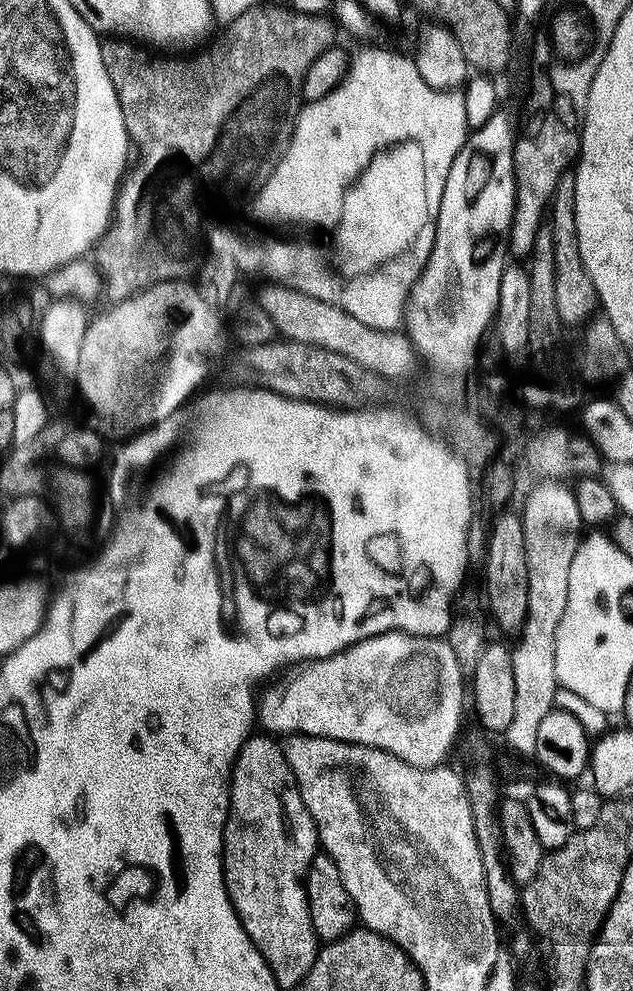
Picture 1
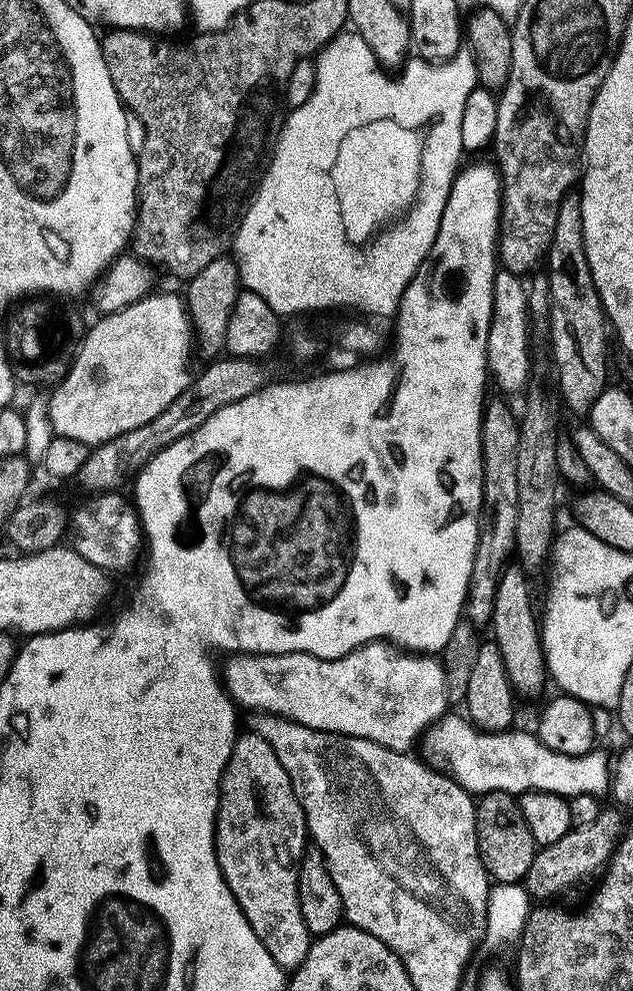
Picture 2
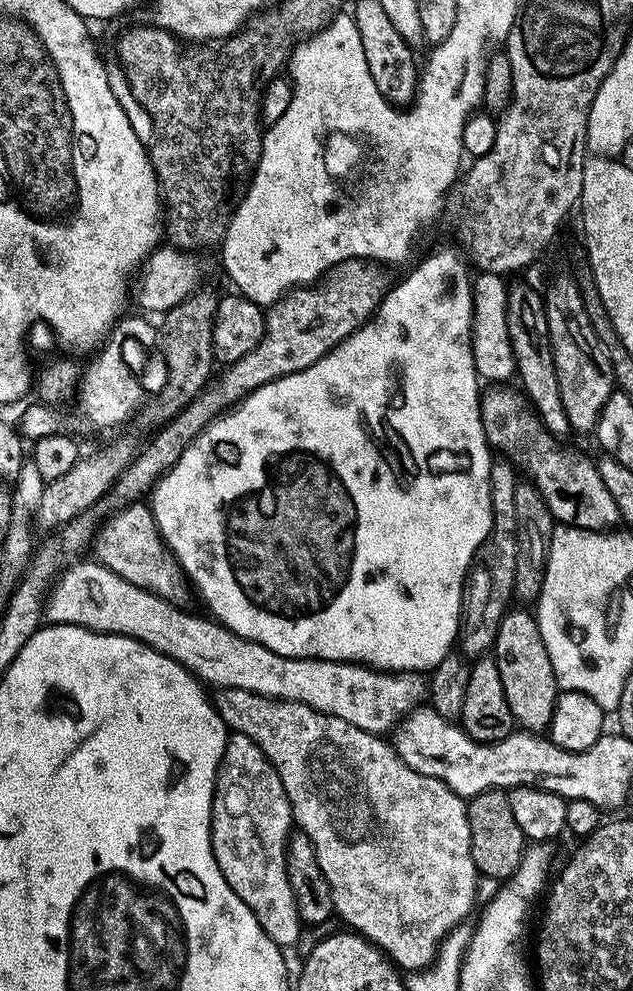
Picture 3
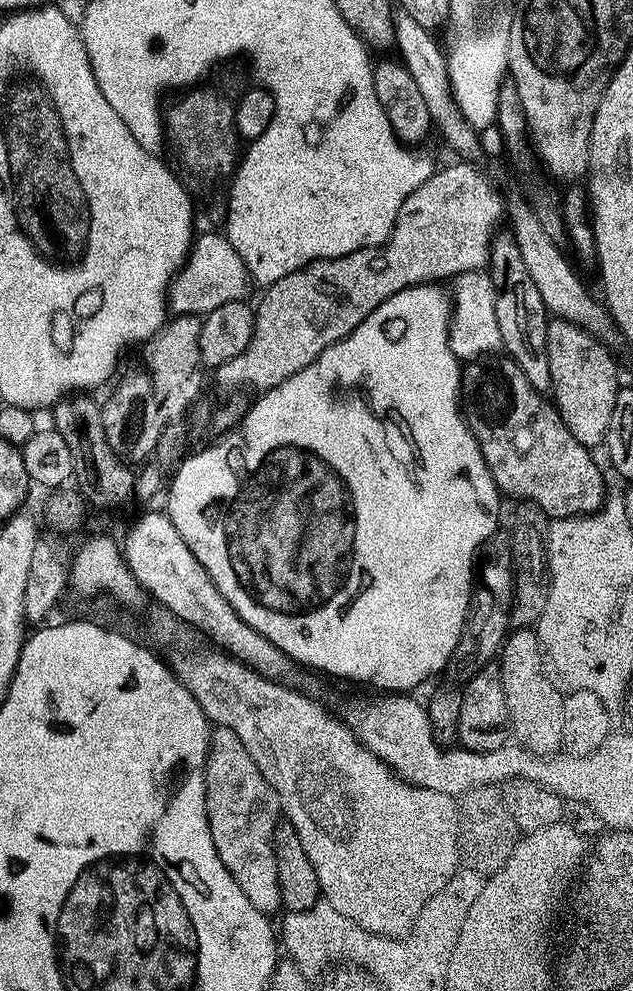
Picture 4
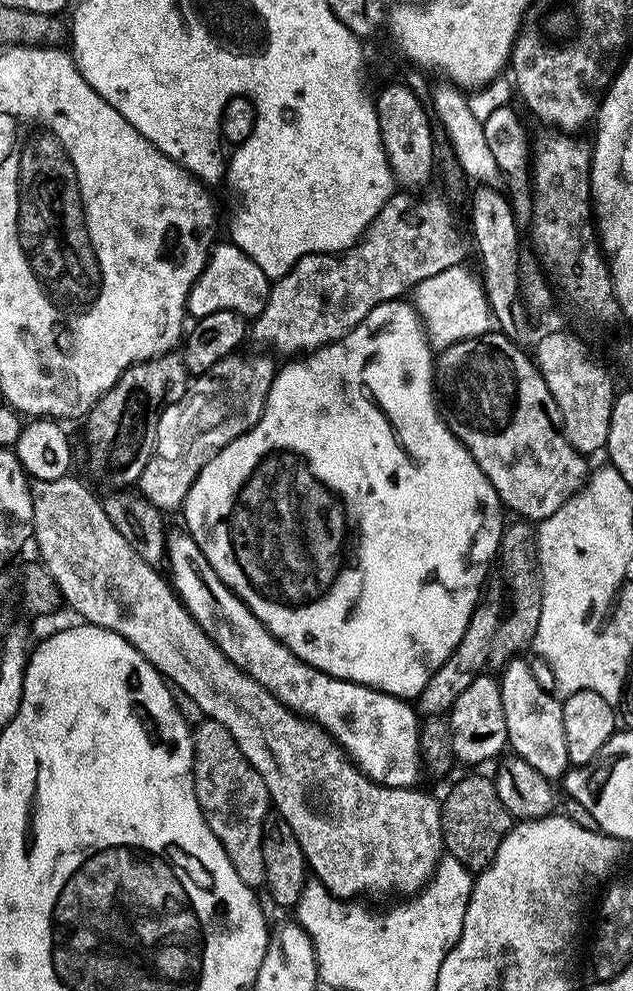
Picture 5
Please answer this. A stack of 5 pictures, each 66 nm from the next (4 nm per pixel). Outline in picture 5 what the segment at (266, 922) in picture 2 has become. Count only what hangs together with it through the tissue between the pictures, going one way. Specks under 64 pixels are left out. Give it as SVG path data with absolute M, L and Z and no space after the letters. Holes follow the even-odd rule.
M204 722L194 732L196 738L196 789L198 802L204 811L214 838L222 842L238 878L253 890L260 890L268 883L264 829L270 819L270 797L262 774L250 766L238 742L226 726Z

